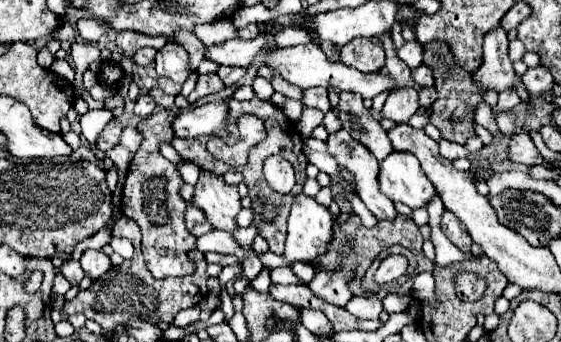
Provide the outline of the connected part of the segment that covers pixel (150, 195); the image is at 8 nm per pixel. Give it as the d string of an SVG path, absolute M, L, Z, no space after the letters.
M157 111L143 119L137 125L137 131L143 135L143 143L137 149L129 171L127 171L127 181L123 187L123 199L121 199L121 211L123 215L131 217L137 221L143 233L141 241L141 251L147 263L147 269L153 273L155 279L165 279L165 277L185 277L192 273L187 253L195 247L195 237L189 235L185 229L185 207L187 203L179 195L179 187L183 185L183 179L173 167L171 161L167 161L159 153L159 143L167 143L173 139L173 133L169 131L169 123L175 119L173 111Z

